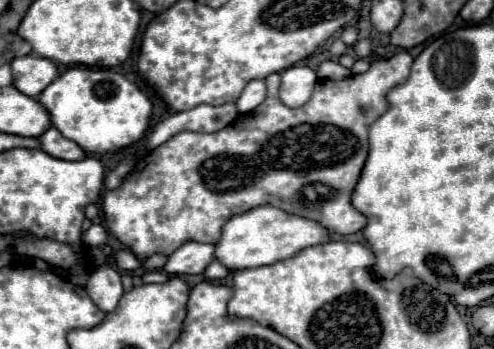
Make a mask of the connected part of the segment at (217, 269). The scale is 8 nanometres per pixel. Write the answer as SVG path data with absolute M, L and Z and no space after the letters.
M213 261L211 267L207 267L207 271L203 273L207 279L225 279L229 275L229 269L225 265L221 265L219 261Z

